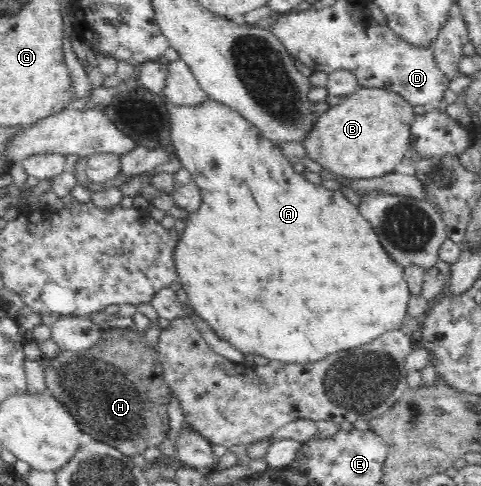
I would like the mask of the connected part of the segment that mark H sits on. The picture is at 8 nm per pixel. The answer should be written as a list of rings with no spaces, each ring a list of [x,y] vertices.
[[[126,327],[112,328],[110,329],[110,335],[112,335],[112,337],[100,336],[100,341],[98,340],[95,346],[92,346],[87,350],[81,352],[58,353],[58,357],[54,356],[52,360],[48,362],[48,367],[45,367],[45,380],[48,392],[63,405],[63,408],[66,409],[72,417],[74,417],[74,422],[78,424],[78,428],[82,430],[83,434],[90,434],[93,440],[97,440],[100,443],[106,443],[132,459],[134,455],[142,454],[151,447],[156,448],[167,439],[166,435],[168,435],[170,425],[168,410],[166,410],[166,408],[173,399],[173,393],[170,392],[168,382],[164,380],[164,368],[162,367],[159,359],[156,357],[156,347],[146,340],[144,333],[138,332],[138,330],[133,330],[130,327]]]

